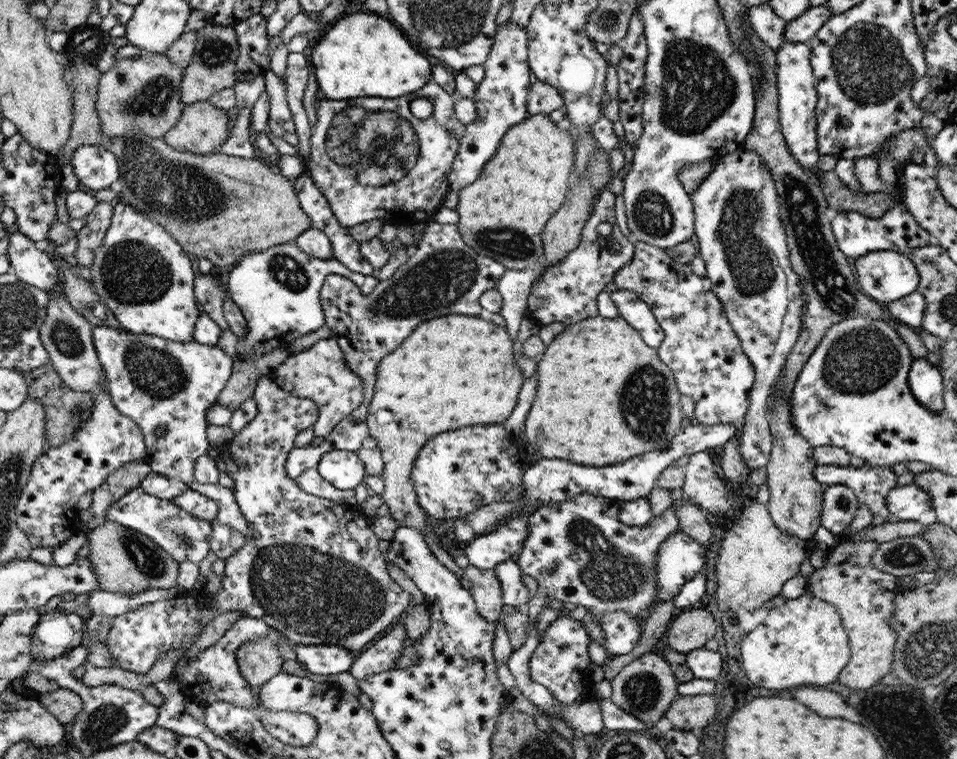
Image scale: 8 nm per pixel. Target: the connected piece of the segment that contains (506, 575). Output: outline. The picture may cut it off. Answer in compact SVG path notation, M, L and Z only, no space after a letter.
M506 560L494 568L502 583L502 600L510 606L525 607L530 599L530 591L522 581L523 573L516 561Z

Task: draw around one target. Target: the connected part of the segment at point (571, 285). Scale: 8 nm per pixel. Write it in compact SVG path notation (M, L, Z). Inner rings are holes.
M604 186L592 206L588 222L582 229L580 244L564 259L560 259L556 265L550 265L544 270L539 281L531 286L526 311L539 326L552 324L552 322L562 322L570 326L599 315L597 309L599 294L610 282L614 282L616 272L632 260L635 252L634 240L626 237L616 222L614 202L615 195L608 186ZM600 222L610 223L612 226L610 236L604 237L598 233L597 228ZM612 244L620 244L618 253L610 253Z

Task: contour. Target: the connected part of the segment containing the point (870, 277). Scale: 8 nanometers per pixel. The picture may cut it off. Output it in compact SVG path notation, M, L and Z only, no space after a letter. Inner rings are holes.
M877 250L852 261L858 284L862 292L877 303L885 305L904 298L917 290L920 282L918 269L914 266L909 255L897 253L891 250Z

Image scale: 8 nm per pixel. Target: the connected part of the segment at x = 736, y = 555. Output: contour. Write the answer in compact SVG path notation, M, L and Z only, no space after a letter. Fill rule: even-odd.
M753 503L744 508L733 529L727 531L726 536L724 536L718 552L718 560L716 560L716 576L718 579L716 598L718 604L722 608L732 610L735 616L740 607L753 611L764 606L764 603L780 594L784 582L799 574L800 564L804 562L804 558L810 554L811 550L811 540L807 541L788 535L788 533L784 533L776 527L768 512L767 505Z

